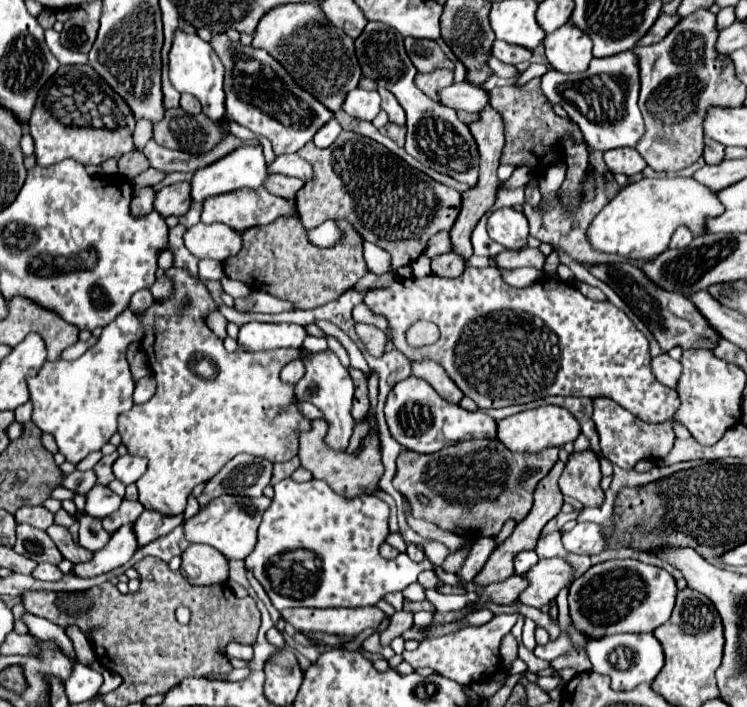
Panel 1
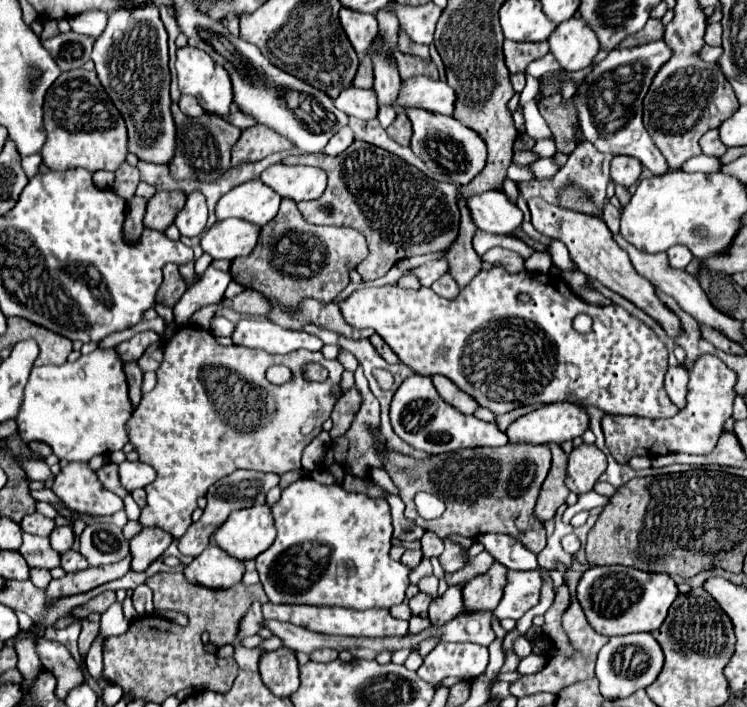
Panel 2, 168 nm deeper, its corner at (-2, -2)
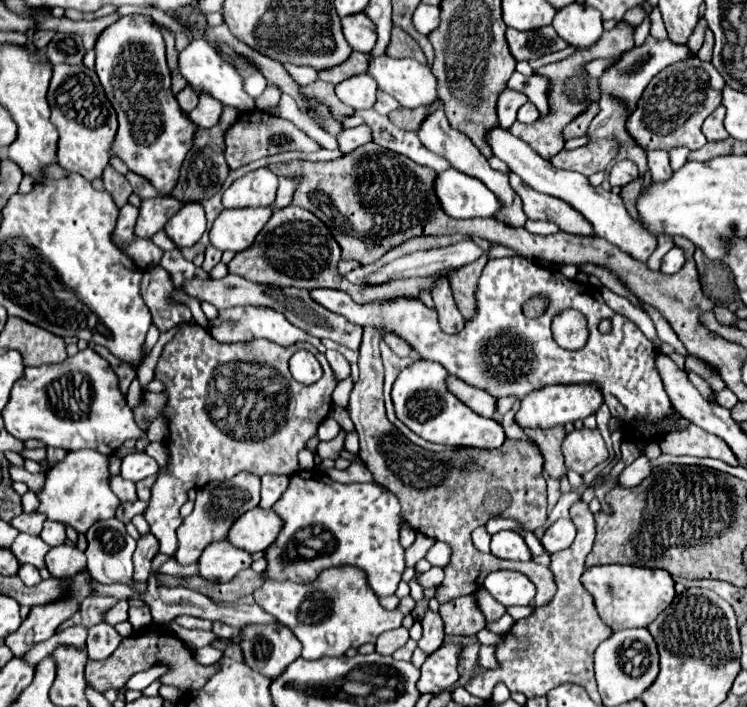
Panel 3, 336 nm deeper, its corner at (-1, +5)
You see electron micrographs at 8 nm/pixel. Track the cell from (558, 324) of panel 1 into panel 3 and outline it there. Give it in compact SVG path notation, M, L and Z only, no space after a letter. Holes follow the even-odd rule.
M526 257L488 259L476 293L478 315L472 321L466 321L466 327L456 335L442 333L436 309L428 309L420 299L400 297L382 303L358 305L350 295L334 289L312 289L310 297L328 311L346 317L350 323L386 327L390 333L402 337L422 359L440 363L446 371L450 371L450 375L486 389L498 399L508 395L524 397L530 391L556 383L598 383L612 417L624 423L646 421L658 427L680 417L672 407L654 365L656 349L636 323L612 311L604 303L596 285L580 279L568 279L558 269L548 269ZM536 293L548 295L550 305L544 315L528 319L522 313L522 305ZM564 309L578 309L588 319L590 337L586 347L580 351L562 349L552 339L550 323ZM602 319L612 321L612 329L608 333L598 329Z

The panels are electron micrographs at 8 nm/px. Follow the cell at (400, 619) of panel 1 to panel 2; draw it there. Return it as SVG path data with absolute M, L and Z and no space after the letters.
M419 592L415 598L411 598L411 600L409 600L409 608L411 608L411 612L413 612L413 614L421 614L421 612L427 612L429 602L431 602L431 598L429 598L427 594Z

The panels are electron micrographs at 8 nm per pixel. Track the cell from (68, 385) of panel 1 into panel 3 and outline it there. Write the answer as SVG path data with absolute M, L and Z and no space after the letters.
M92 349L78 351L72 359L66 359L62 363L54 365L42 365L42 367L26 367L24 375L14 383L10 391L10 401L2 411L4 427L6 431L20 439L38 439L44 441L48 447L62 447L66 451L76 449L94 449L100 453L114 453L126 439L138 439L142 435L140 427L134 423L134 413L126 405L124 395L118 389L118 377L108 365L106 359L102 359Z

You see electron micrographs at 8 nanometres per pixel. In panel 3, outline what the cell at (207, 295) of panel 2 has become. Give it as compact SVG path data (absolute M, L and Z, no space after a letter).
M208 245L206 253L204 253L204 263L202 263L202 269L204 269L204 271L210 271L216 263L220 263L220 257L222 257L222 251L220 251L220 249L216 251L212 245Z

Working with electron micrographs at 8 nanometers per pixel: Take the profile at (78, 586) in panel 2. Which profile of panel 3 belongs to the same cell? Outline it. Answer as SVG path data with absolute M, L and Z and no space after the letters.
M86 571L72 577L72 589L70 595L62 601L32 607L30 615L22 621L20 629L4 639L4 643L10 647L14 655L28 653L36 643L50 639L56 633L56 627L72 617L84 597L90 595L90 575Z

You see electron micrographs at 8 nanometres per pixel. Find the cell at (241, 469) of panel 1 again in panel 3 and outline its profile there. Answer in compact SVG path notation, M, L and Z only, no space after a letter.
M242 471L228 481L212 481L208 485L204 485L202 489L198 489L192 513L178 527L178 551L174 555L176 561L180 565L198 563L200 553L206 549L206 545L210 545L212 541L226 539L232 523L244 511L258 507L258 503L260 503L260 477L256 477L248 471Z

